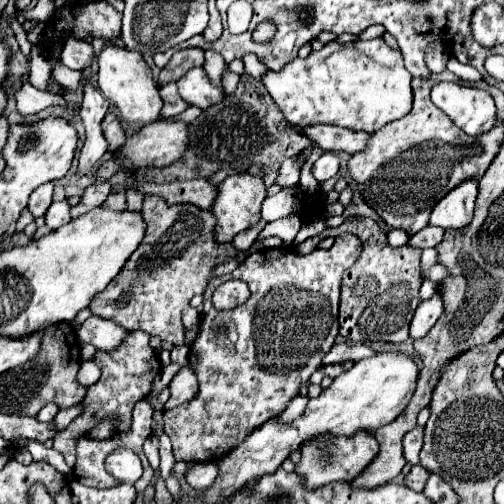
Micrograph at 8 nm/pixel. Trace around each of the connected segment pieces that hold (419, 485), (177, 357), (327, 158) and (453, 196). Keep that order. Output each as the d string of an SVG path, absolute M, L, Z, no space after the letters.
M412 466L412 470L404 476L404 486L416 492L422 492L426 478L428 478L428 470L424 470L422 466Z
M174 346L170 350L170 358L172 358L172 362L184 366L184 364L188 364L188 352L190 352L188 346Z
M326 152L324 156L320 156L314 166L312 166L312 176L318 180L318 182L326 182L330 178L334 178L340 170L340 160L336 154L332 152Z
M466 180L464 184L454 188L434 206L430 224L440 226L444 230L456 230L468 226L468 222L472 222L476 192L478 192L476 180Z

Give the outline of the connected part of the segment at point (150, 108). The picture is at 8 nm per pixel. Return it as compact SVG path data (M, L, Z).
M108 44L98 54L98 68L100 68L98 70L98 86L104 94L104 98L108 98L118 108L124 124L144 126L144 124L158 120L162 100L158 94L158 86L152 78L152 70L140 52L126 50L116 44Z

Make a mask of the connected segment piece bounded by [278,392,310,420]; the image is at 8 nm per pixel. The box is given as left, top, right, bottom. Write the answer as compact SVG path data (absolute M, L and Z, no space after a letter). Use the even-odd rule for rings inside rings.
M306 392L296 394L296 396L290 400L286 412L282 412L282 414L278 416L278 420L296 420L296 416L300 416L300 412L304 412L308 400L310 400L310 398L306 396Z

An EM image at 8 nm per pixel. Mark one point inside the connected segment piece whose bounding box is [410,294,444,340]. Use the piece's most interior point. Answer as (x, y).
(426, 314)

